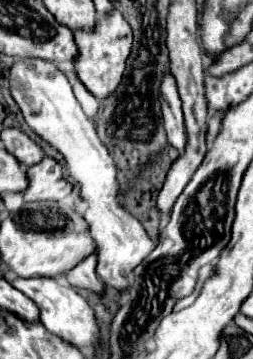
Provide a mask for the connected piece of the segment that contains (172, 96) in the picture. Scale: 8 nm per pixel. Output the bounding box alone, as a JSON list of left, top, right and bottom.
[161,73,187,151]

